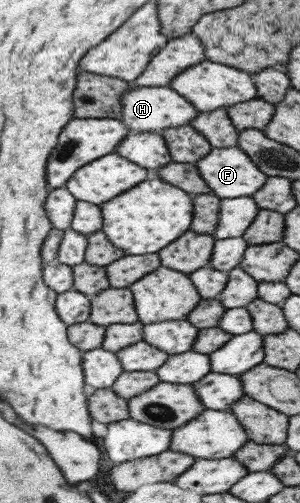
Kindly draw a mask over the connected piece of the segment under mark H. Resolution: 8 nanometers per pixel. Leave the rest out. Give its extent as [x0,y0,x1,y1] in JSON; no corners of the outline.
[118,86,197,133]

